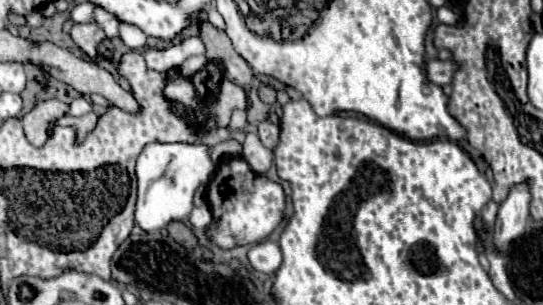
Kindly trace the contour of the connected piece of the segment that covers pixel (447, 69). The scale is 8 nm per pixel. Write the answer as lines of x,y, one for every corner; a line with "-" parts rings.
427,61
427,77
429,81
433,81
435,85
449,85
453,79
453,71
457,69
457,65
453,61

